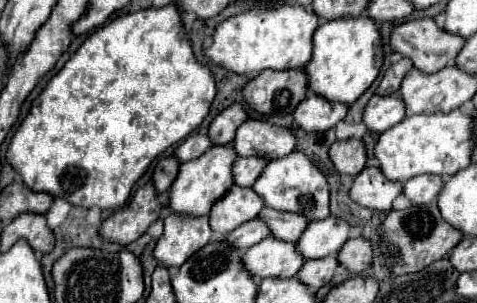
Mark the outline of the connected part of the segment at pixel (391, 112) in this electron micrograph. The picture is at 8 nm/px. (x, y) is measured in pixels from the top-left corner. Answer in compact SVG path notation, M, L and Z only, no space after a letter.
M373 95L365 107L363 123L373 133L383 133L393 125L397 125L403 117L405 117L405 107L399 95L389 95L389 97Z

